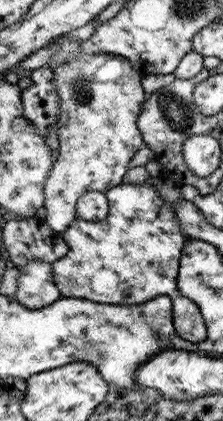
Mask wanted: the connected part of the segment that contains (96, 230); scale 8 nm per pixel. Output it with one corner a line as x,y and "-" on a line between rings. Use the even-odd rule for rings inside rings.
149,181
139,184
122,182
106,194
109,212
105,220
93,222
76,217
73,226
69,225
69,228
62,232
68,246
67,254
52,262
55,283
60,293
67,298
84,298
110,305
136,305
155,297
169,295
175,304
177,335
191,343
201,343
206,338
204,318
199,307
178,291
176,279
179,276
180,258
183,256
187,238
181,232
181,222
171,204
162,200
159,195
155,185

